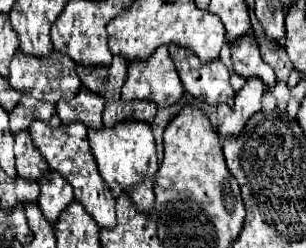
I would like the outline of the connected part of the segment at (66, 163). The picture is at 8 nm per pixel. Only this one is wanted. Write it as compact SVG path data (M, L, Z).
M33 122L29 128L29 134L33 138L35 148L47 160L49 168L63 174L65 182L73 186L75 200L87 210L87 214L97 222L97 226L111 230L115 226L115 200L95 166L95 158L87 142L87 126L83 126L81 122L75 122L69 126L61 124L59 128L51 128L51 126L43 126L43 122Z

